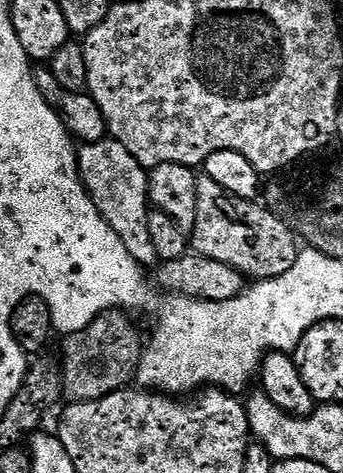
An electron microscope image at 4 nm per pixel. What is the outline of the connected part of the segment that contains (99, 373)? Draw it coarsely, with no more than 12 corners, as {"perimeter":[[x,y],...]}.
{"perimeter":[[106,311],[62,342],[62,394],[121,391],[144,347],[127,312]]}

